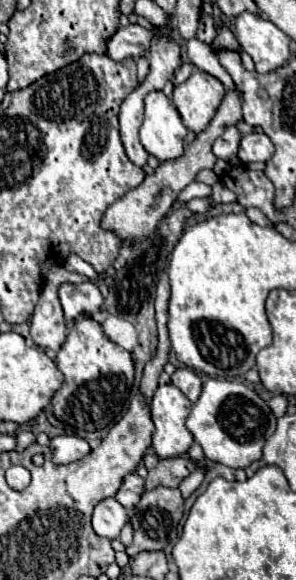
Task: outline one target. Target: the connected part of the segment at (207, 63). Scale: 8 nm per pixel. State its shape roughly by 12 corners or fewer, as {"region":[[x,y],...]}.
{"region":[[198,38],[188,40],[186,54],[198,70],[234,88],[216,52]]}

